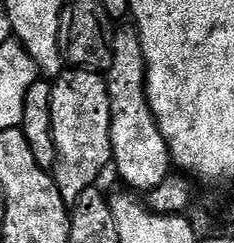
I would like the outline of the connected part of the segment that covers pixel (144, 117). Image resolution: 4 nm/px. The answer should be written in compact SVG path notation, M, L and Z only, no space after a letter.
M135 27L116 28L114 46L114 62L112 69L106 73L108 82L108 93L110 94L110 110L112 111L112 159L114 169L132 188L138 188L142 194L151 192L158 182L162 182L173 171L172 155L166 146L166 138L162 138L162 130L154 118L154 114L148 105L148 89L146 81L148 78L148 63L144 61L144 51L140 45L140 35L136 33Z

